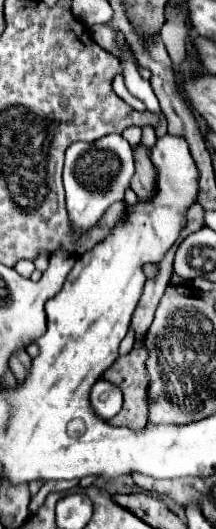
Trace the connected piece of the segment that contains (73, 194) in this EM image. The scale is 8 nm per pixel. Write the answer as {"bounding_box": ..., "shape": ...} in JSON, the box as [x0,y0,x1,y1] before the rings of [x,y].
{"bounding_box":[64,135,134,235],"shape":[[[106,135],[92,143],[72,143],[66,151],[64,163],[66,209],[72,233],[80,235],[84,231],[90,231],[112,203],[122,201],[126,189],[130,189],[132,175],[134,153],[130,143],[122,135]]]}

